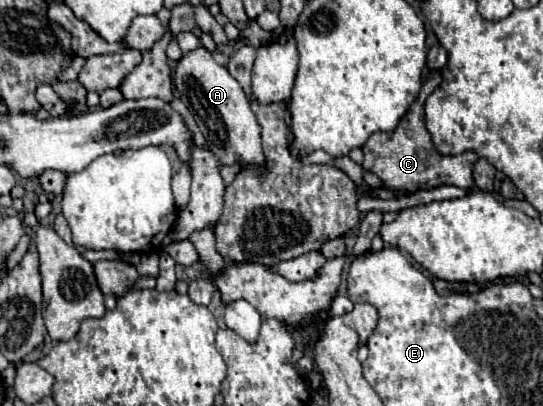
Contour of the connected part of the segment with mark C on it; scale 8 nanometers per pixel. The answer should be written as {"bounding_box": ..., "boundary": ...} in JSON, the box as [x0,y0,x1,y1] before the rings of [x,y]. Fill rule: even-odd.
{"bounding_box":[362,70,478,192],"boundary":[[[432,70],[430,76],[426,78],[426,82],[422,84],[418,98],[412,102],[410,110],[400,120],[396,130],[372,134],[362,148],[364,150],[362,168],[366,172],[376,174],[386,184],[386,188],[390,188],[390,190],[416,192],[416,190],[432,190],[432,188],[442,186],[442,184],[450,184],[450,186],[458,186],[458,188],[468,190],[468,186],[470,188],[474,186],[472,168],[474,168],[474,162],[478,160],[478,154],[476,152],[464,152],[464,154],[458,154],[458,156],[444,156],[444,154],[434,150],[430,132],[426,130],[424,100],[428,98],[428,94],[438,84],[440,84],[440,72]]]}

